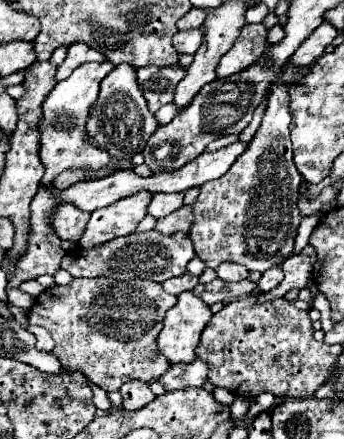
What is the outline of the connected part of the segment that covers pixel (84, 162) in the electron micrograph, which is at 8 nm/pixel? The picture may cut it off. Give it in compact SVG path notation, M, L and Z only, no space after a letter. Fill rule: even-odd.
M112 62L82 64L66 80L58 82L50 90L46 100L42 102L42 118L38 122L38 132L40 132L40 160L42 160L44 168L46 168L46 174L42 178L44 186L52 186L54 178L58 174L62 174L64 170L80 170L80 168L84 168L86 172L96 172L96 170L106 168L112 162L118 164L120 168L128 168L132 164L132 158L114 158L104 148L92 146L84 138L90 108L98 100L100 82L112 68L114 68Z

